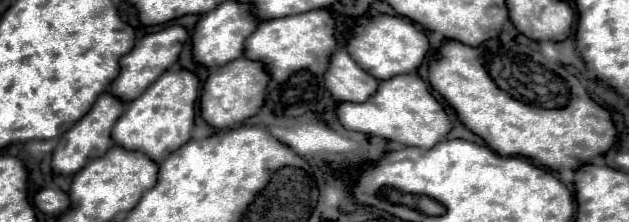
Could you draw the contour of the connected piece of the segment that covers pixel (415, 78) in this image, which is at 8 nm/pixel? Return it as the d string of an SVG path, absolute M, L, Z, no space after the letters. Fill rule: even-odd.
M406 73L392 77L390 81L380 81L376 95L366 103L340 103L338 119L350 131L368 133L394 143L422 149L438 145L438 141L444 141L452 131L448 113L444 111L442 103L430 93L428 85L420 79L418 73Z

